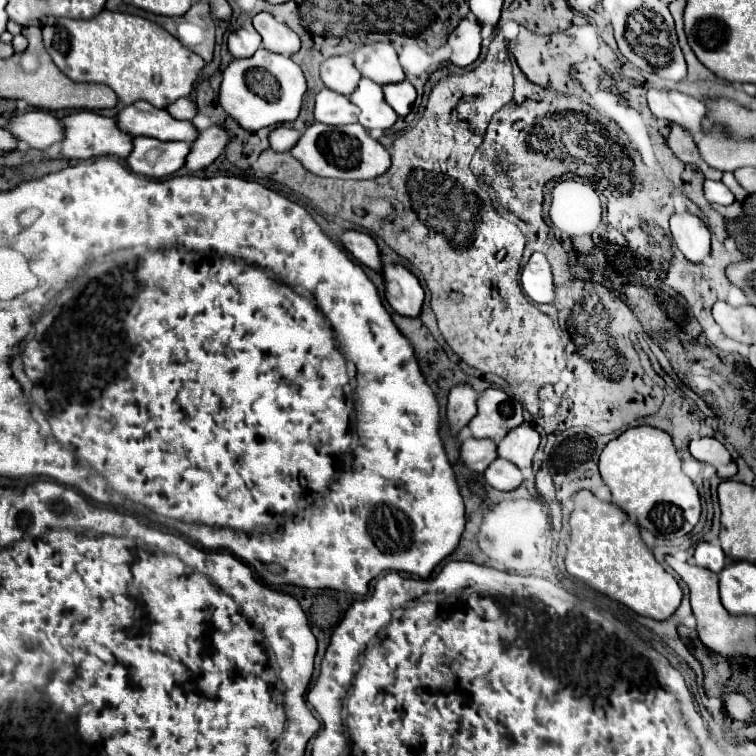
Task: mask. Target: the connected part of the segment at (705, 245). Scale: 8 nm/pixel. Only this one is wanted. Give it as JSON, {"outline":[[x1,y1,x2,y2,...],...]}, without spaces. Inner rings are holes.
{"outline":[[677,212,671,216,669,224,673,240,687,260,699,264,709,256,711,234,701,218,693,216,691,212]]}

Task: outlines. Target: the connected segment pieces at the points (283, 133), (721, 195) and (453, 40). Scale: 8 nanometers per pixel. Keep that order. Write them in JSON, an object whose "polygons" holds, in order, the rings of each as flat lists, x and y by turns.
{"polygons":[[[275,128,269,134,269,148,275,152,285,152,289,148,293,148,293,144,299,140,299,132,291,130,291,128]],[[705,180,703,182,703,192,705,192,705,198,709,202,715,202,715,204,733,204,735,202,733,192,723,182]],[[471,18,461,20,461,24,449,34,447,46,451,48,449,64,459,68,473,64,481,50,481,26]]]}

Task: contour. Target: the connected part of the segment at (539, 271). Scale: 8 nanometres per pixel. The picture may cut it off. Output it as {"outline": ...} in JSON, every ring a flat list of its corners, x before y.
{"outline":[[535,252,527,266,521,272,521,286,525,294,537,302,537,304,549,304,553,302,553,278,551,278,551,266,547,258,539,252]]}

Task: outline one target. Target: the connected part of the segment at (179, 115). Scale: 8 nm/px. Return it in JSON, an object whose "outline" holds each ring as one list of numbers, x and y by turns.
{"outline":[[181,98,181,100,173,102,173,104,169,104,165,110,177,120,193,120,193,116,197,114,197,108,189,98]]}

